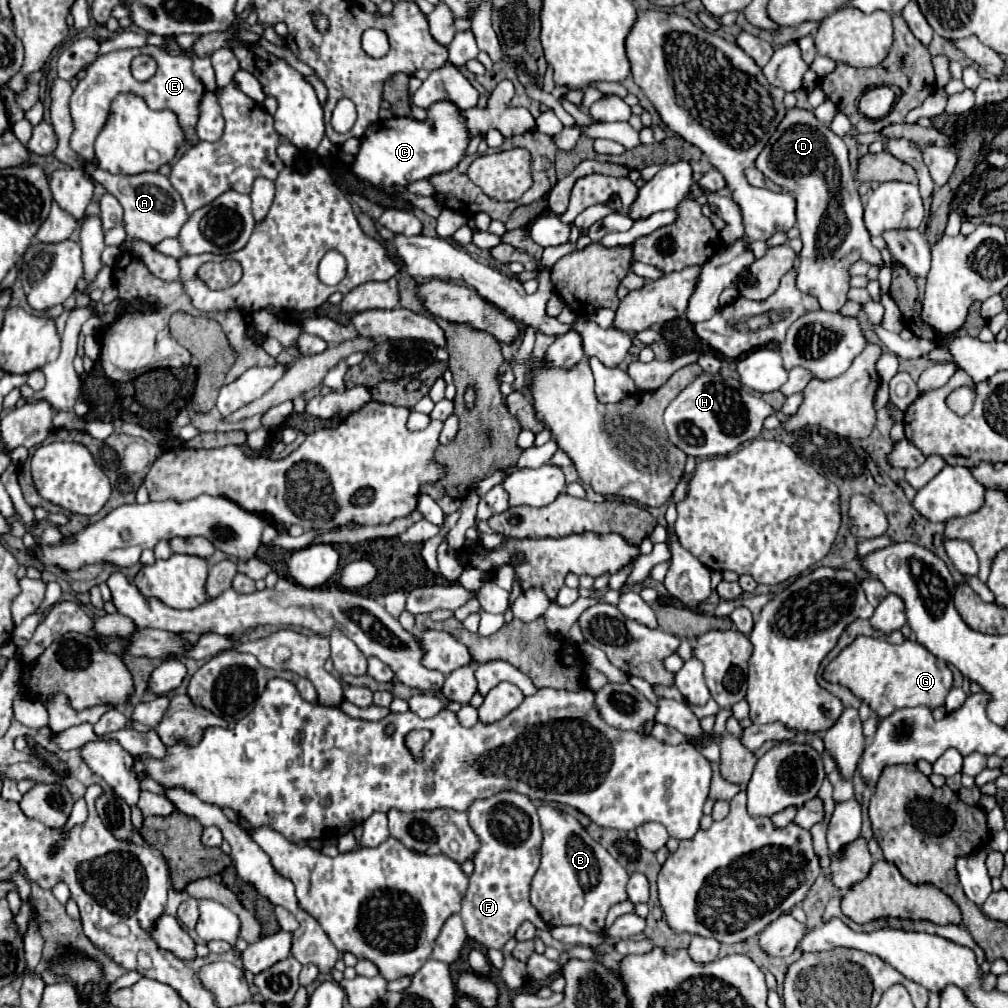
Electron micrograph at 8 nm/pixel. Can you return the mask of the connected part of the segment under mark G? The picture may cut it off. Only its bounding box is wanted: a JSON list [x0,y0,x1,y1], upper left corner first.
[824,636,952,718]

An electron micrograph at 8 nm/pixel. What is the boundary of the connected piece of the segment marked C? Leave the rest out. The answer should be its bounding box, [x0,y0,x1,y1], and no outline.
[354,102,470,192]

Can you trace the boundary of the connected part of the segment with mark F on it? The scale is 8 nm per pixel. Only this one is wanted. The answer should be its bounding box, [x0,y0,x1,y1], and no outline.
[460,790,548,950]

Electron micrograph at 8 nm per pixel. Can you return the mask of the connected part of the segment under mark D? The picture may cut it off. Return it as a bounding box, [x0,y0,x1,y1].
[756,108,884,312]

